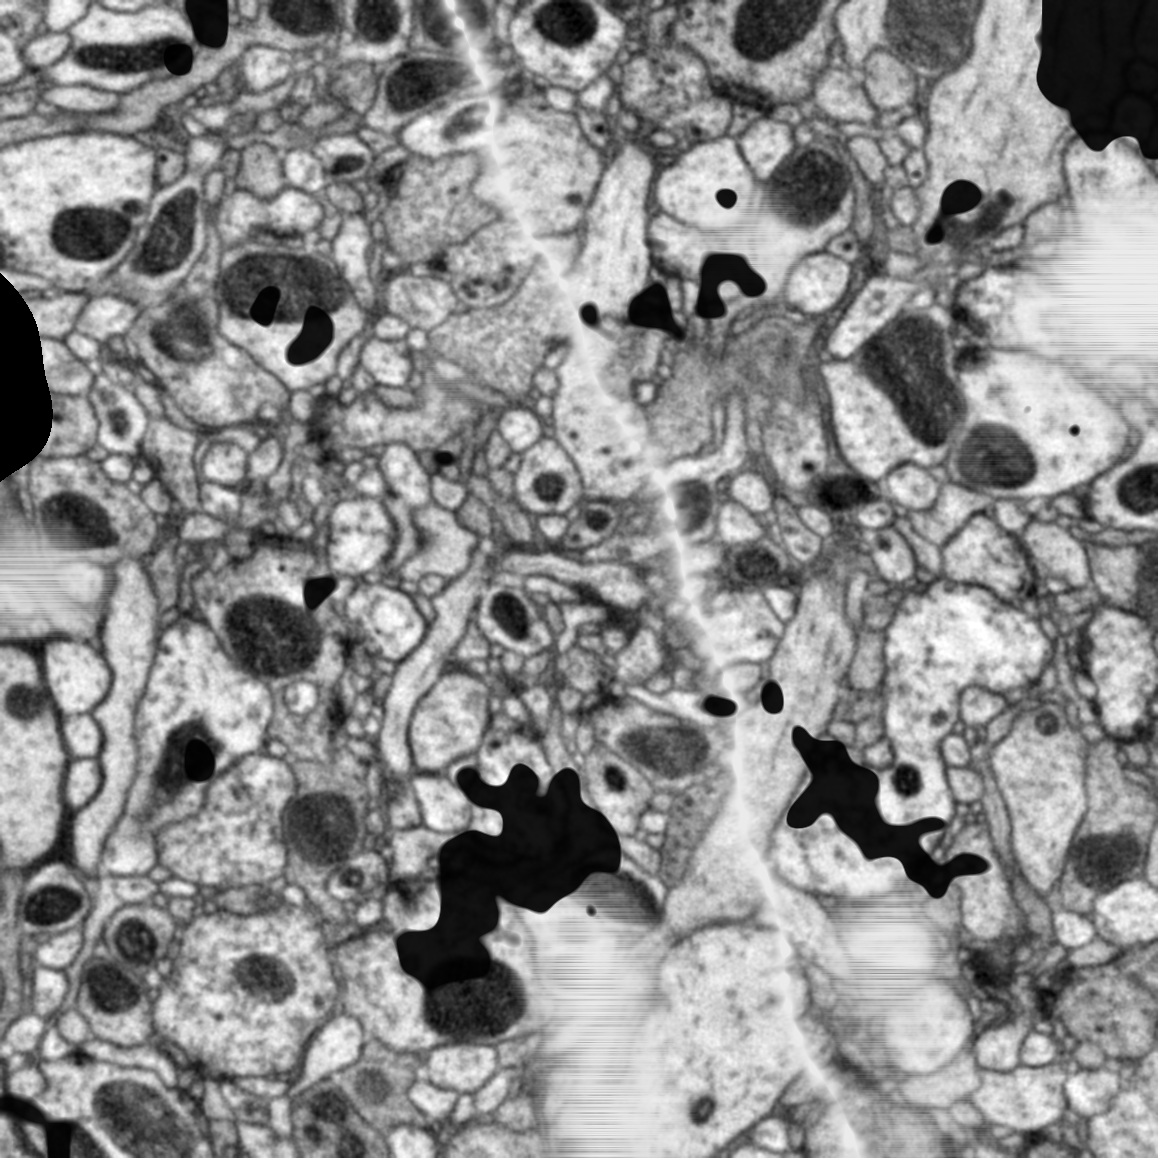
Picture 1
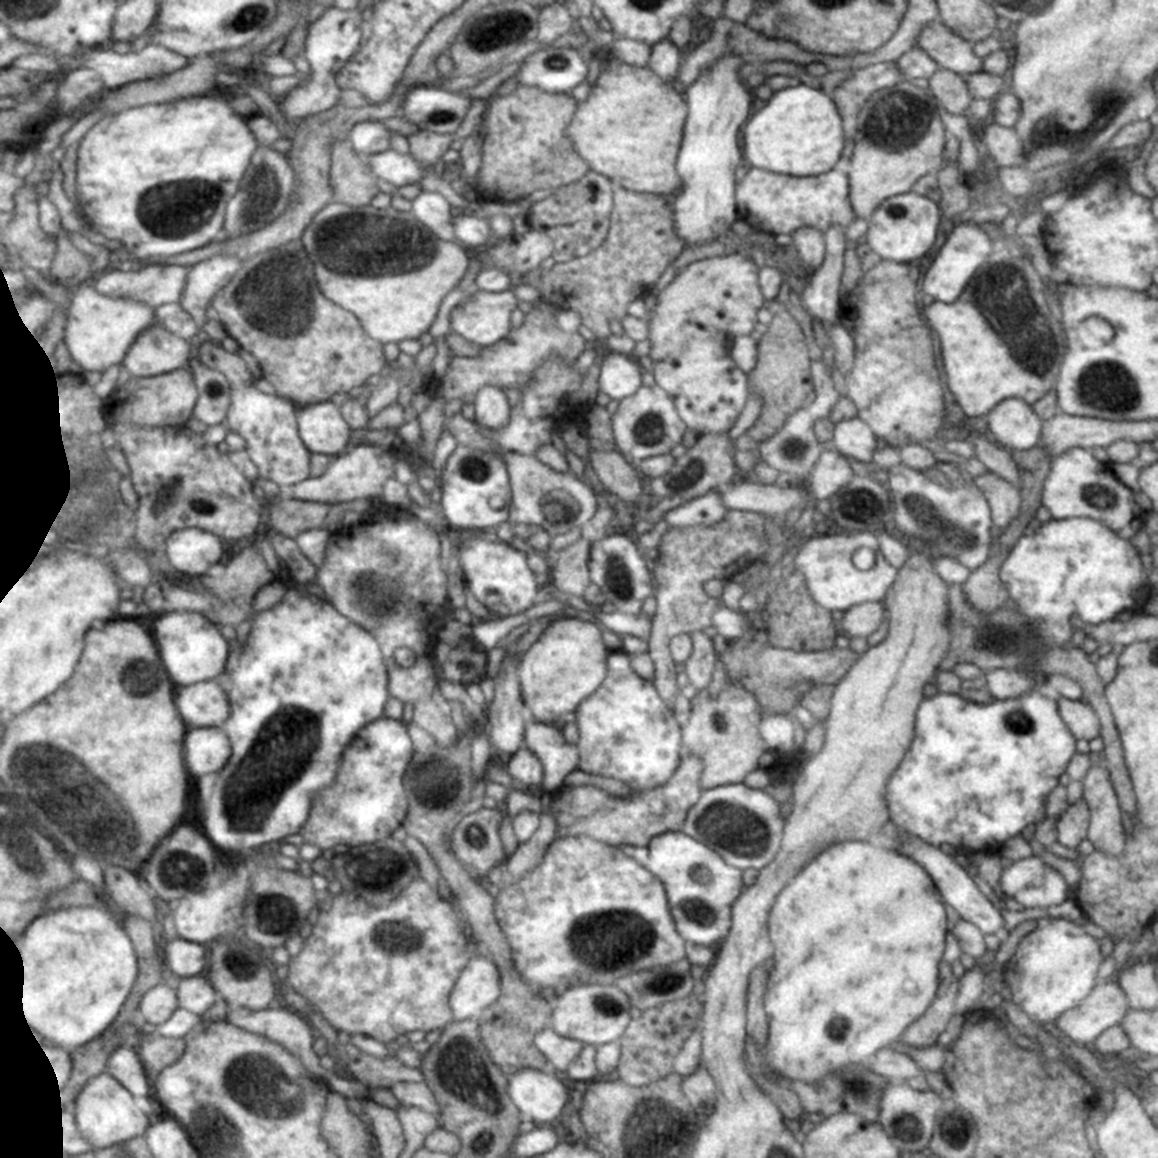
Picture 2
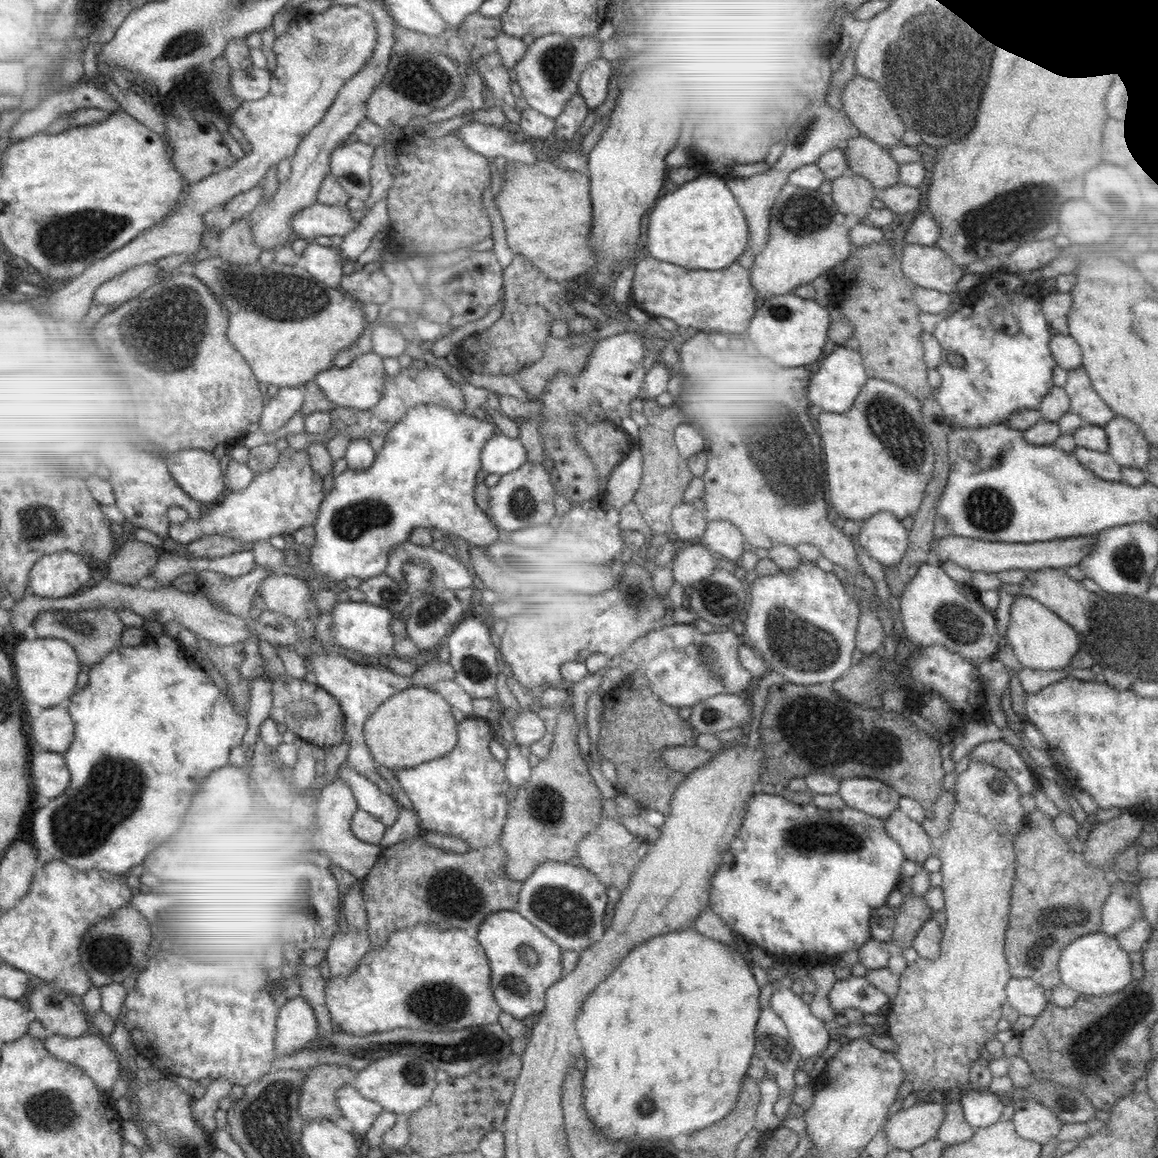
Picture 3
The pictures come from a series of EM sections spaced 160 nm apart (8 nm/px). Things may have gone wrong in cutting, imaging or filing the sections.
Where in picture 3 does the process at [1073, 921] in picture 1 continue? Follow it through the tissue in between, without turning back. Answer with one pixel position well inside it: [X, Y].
[1029, 999]

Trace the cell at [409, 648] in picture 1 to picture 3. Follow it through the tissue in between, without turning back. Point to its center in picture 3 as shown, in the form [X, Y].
[365, 627]

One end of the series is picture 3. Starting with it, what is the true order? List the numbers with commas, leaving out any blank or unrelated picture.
3, 2, 1

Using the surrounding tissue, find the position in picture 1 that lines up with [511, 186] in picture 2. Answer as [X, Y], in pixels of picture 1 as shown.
[432, 235]

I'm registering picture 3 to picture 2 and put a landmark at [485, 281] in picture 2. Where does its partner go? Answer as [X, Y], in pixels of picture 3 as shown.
[367, 340]

